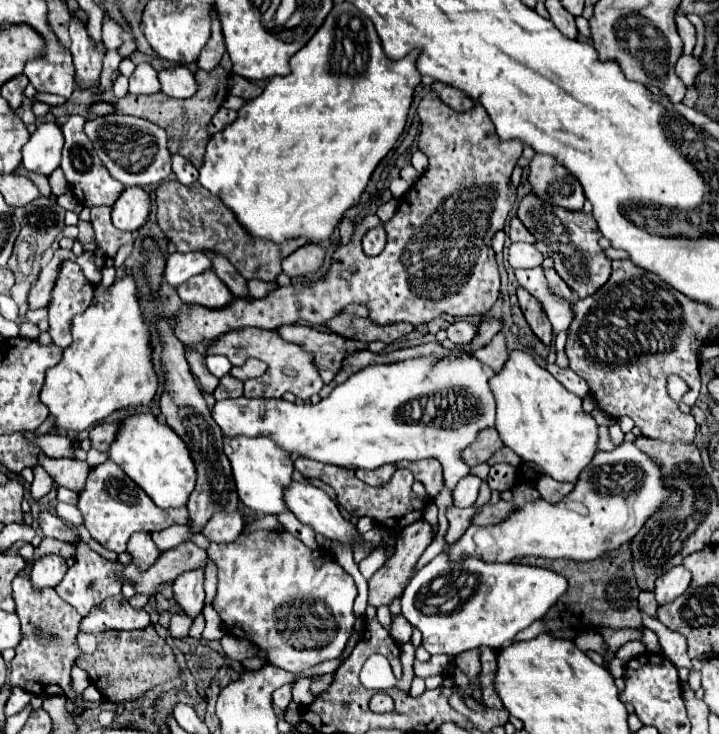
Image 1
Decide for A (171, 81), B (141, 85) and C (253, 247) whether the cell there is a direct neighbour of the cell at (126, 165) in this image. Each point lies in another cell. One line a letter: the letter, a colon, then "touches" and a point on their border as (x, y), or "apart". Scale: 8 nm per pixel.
A: apart
B: apart
C: touches (160, 183)

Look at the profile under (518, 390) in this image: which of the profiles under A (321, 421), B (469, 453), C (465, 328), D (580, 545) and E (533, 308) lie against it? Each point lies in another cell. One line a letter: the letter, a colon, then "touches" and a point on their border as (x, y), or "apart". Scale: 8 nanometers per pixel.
A: touches (493, 397)
B: touches (498, 435)
C: apart
D: touches (585, 466)
E: apart

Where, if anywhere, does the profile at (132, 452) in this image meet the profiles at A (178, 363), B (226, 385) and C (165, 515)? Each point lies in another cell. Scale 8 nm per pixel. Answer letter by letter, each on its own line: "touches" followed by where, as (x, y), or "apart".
A: touches (189, 453)
B: apart
C: touches (142, 488)

